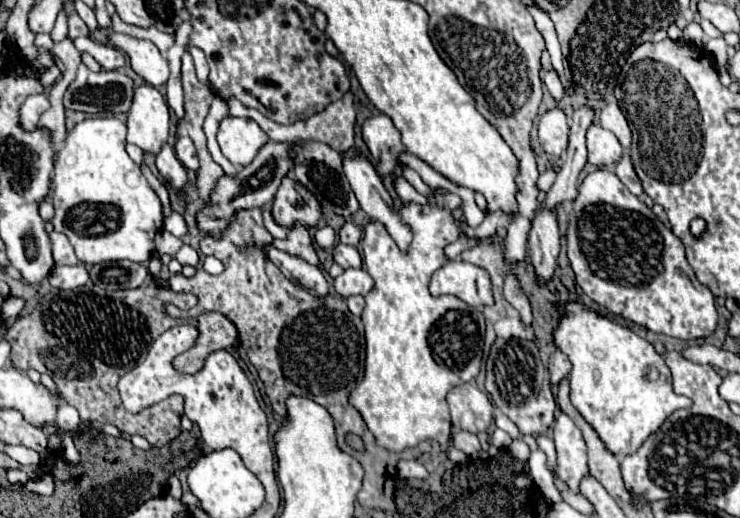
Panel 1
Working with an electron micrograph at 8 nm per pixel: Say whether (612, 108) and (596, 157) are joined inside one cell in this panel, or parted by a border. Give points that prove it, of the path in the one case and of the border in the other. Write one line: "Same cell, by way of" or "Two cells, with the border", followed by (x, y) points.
Two cells, with the border (598, 122), (601, 124), (601, 127), (612, 131), (612, 134), (616, 135), (621, 144), (623, 154)

